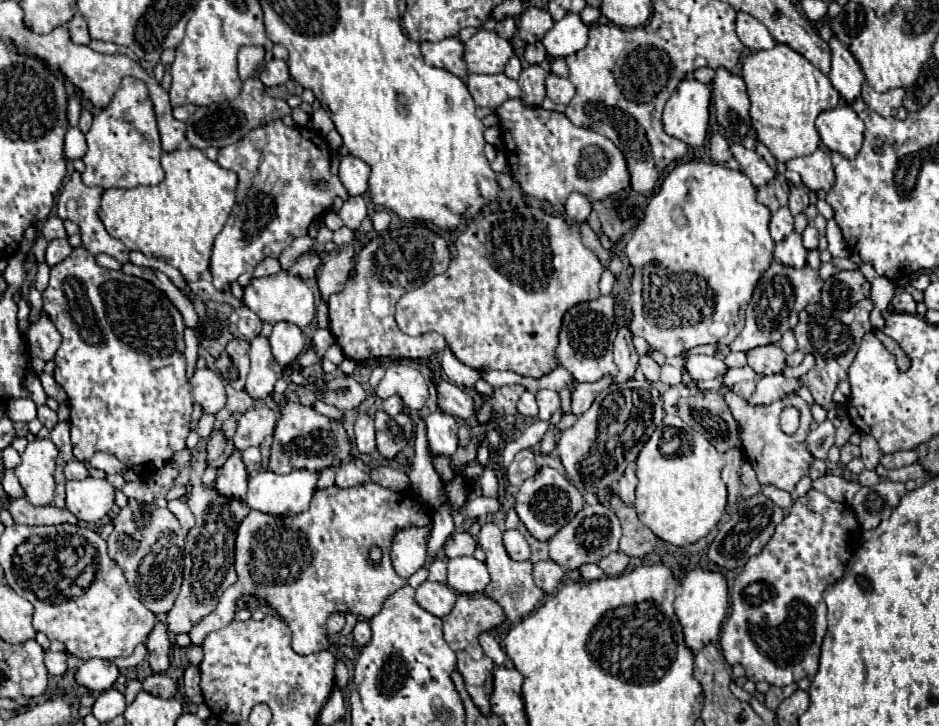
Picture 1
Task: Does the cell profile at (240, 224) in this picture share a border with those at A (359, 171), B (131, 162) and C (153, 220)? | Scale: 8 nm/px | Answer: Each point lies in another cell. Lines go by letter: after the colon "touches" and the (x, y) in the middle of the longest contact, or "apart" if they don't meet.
A: touches (343, 186)
B: apart
C: touches (231, 209)

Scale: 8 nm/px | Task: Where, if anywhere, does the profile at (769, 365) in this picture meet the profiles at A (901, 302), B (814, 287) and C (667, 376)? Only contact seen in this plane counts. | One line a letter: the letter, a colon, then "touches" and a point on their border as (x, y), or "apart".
A: apart
B: touches (762, 346)
C: apart

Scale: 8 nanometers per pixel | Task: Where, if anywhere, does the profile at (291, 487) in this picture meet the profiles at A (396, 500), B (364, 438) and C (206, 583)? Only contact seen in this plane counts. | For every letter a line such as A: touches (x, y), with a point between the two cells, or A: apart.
A: touches (288, 514)
B: apart
C: touches (247, 504)

